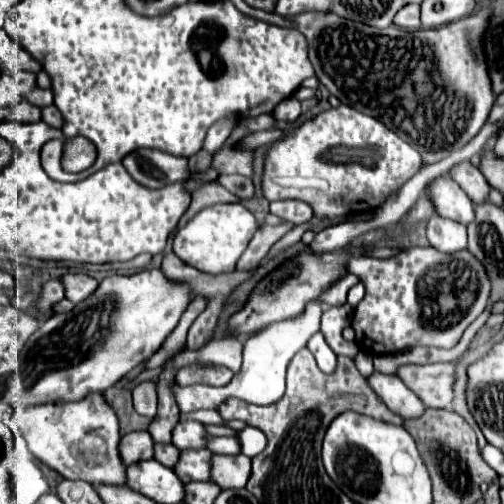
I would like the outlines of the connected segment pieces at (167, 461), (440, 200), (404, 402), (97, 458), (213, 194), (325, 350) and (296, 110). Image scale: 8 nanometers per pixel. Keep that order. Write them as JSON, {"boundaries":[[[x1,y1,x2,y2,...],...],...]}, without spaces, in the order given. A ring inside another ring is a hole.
{"boundaries":[[[156,443,154,445,154,459,166,467,174,467,178,461,180,451,172,443]],[[438,177,432,181,432,203,436,203,436,213,440,217,454,219,462,225,474,219,474,203,452,179]],[[374,371,366,381,376,391,376,395,380,395,386,407,390,411,396,411,396,415,400,415,402,419,420,417,424,413,424,403,420,403,420,399,412,395,412,391,396,375]],[[100,391,76,403,14,407,12,419,14,423,18,423,30,453,50,469,58,471,62,477,106,485,126,483,126,467,118,455,118,419]],[[216,180,204,183,198,191,194,191,192,195,192,203,188,207,188,211,182,215,178,227,182,227,192,215,196,215,202,207,214,205,214,203,236,203,240,201,236,195,228,193]],[[316,333,310,341,308,341,308,349,312,351,320,371,324,373,332,373,336,369,336,355,334,351,328,347,328,343,324,341,324,335,322,333]],[[292,95,288,99,284,99,280,105,276,105,276,111,274,111,274,117,278,121,294,121,300,117,300,101]]]}

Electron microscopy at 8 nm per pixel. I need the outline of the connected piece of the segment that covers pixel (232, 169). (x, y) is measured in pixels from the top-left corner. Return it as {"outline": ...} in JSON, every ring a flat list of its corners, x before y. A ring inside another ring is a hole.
{"outline":[[228,147,214,157,212,167,218,169,220,175,240,173,240,175,250,177,252,175,252,153,250,151,236,151,234,147]]}

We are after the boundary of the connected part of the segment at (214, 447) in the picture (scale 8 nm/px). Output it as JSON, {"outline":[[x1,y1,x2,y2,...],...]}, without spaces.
{"outline":[[208,435,206,447,212,453,224,453,224,455,240,453,240,445,238,445,236,437,214,437,214,435]]}

